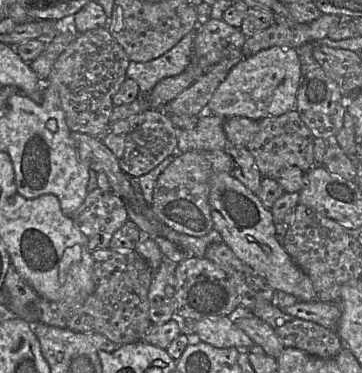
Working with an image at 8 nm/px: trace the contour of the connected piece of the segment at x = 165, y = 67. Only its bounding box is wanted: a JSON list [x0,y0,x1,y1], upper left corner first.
[127,29,196,95]

